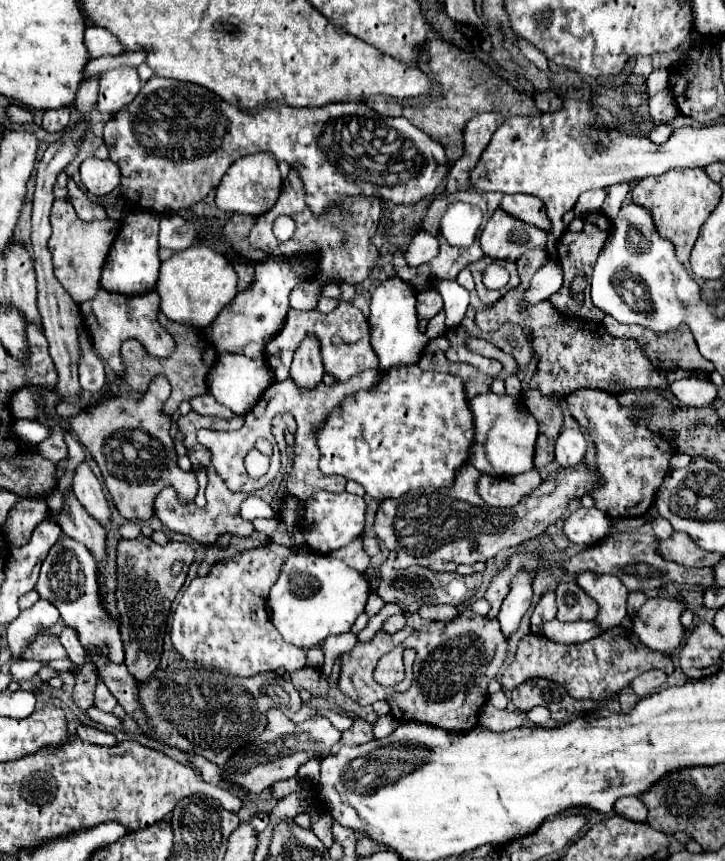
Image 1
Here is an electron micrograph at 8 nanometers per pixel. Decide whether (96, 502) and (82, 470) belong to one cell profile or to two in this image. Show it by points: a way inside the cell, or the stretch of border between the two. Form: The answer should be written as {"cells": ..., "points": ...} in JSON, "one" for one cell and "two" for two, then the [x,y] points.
{"cells":"one","points":[[86,486]]}

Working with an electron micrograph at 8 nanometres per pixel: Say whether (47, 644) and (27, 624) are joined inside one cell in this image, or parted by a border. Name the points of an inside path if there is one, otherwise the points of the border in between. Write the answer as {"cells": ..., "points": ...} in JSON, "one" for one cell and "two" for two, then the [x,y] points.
{"cells":"two","points":[[23,659],[22,655],[28,650],[28,647],[34,642],[34,639],[37,639],[37,636],[39,634],[48,633]]}

